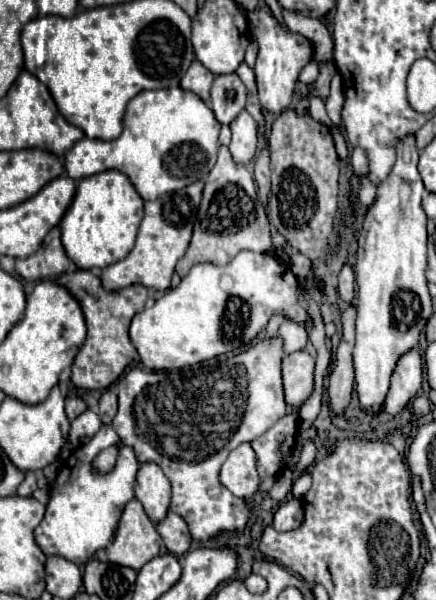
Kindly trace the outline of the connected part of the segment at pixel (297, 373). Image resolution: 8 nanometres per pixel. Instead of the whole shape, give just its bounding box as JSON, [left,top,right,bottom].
[283,351,315,409]

